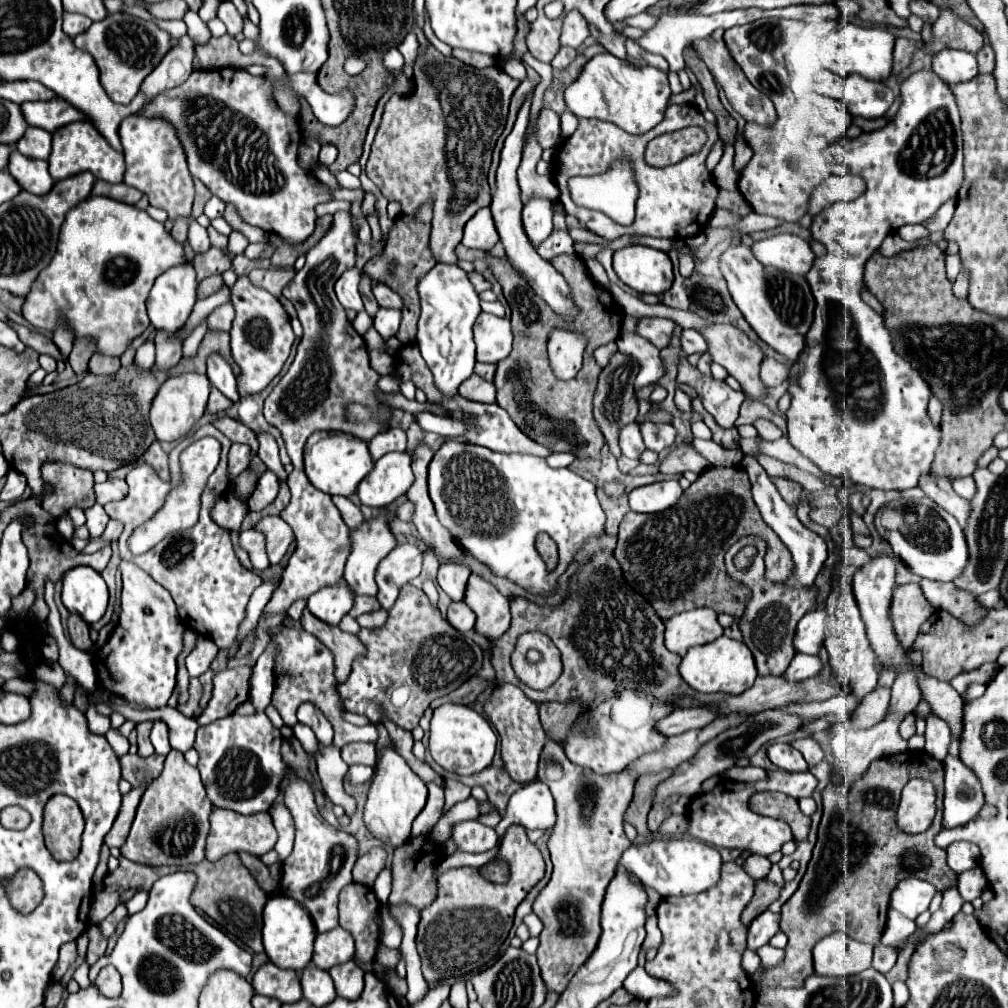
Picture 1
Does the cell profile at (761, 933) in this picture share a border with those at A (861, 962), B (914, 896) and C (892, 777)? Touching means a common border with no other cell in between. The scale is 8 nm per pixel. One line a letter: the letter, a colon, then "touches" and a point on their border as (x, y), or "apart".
A: apart
B: apart
C: touches (779, 921)

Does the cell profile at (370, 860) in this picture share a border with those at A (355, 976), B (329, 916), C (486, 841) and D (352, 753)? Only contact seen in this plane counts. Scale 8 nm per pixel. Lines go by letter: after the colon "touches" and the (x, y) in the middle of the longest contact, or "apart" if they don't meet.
A: apart
B: touches (352, 869)
C: apart
D: apart

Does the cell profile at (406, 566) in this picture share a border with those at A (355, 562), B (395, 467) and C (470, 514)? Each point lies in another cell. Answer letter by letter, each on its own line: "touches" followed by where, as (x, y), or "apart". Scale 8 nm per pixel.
A: touches (376, 569)
B: apart
C: apart

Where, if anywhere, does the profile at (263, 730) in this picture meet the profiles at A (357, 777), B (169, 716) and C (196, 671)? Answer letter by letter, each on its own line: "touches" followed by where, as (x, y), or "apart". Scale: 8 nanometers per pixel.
A: apart
B: touches (195, 736)
C: apart

